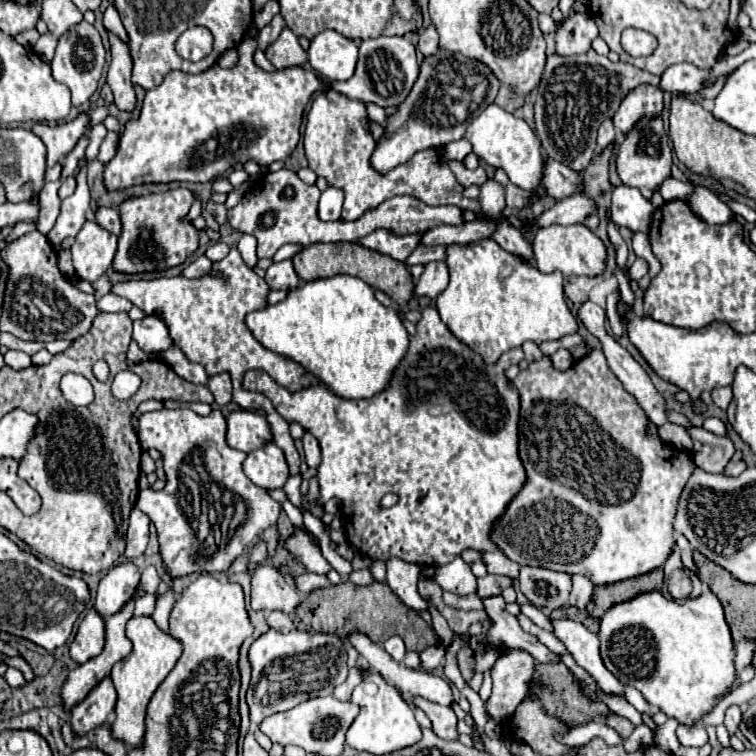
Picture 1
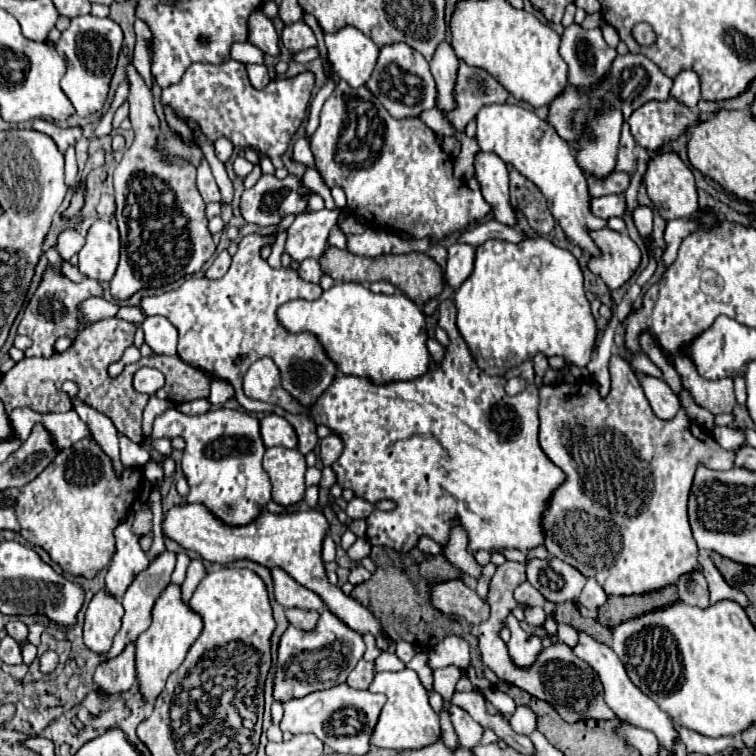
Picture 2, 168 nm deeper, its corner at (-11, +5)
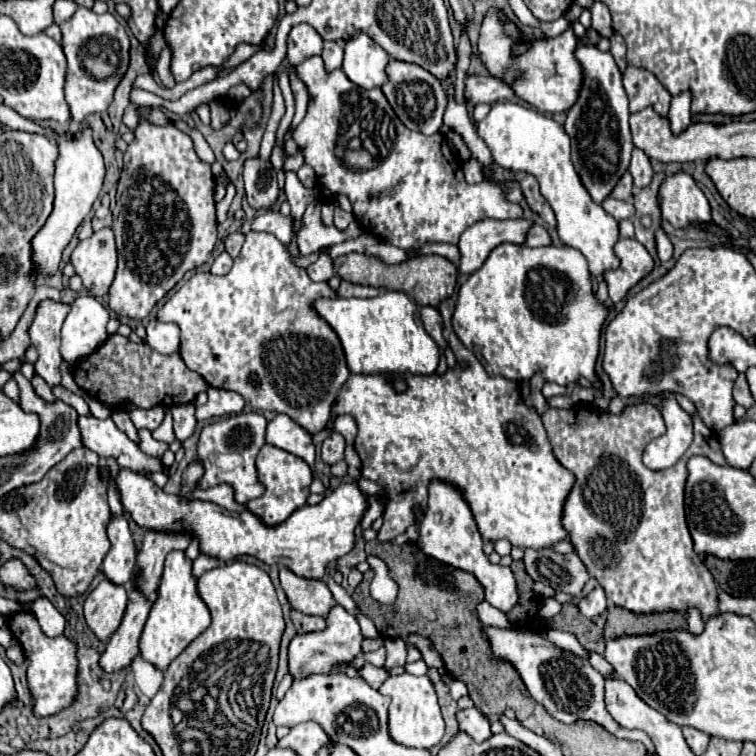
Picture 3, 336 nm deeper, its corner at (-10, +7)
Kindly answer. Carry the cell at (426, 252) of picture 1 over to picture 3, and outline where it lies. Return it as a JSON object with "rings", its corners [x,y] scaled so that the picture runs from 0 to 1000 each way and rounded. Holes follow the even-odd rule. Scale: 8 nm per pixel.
{"rings":[[[714,298],[701,300],[701,306],[696,308],[696,319],[693,319],[693,324],[698,324],[698,327],[714,327],[714,324],[728,324],[728,321],[730,321],[728,311]]]}

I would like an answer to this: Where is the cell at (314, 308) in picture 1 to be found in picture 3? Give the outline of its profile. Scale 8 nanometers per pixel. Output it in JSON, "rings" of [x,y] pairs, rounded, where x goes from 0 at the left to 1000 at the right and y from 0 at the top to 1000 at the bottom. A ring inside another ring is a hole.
{"rings":[[[508,385],[508,390],[492,396],[421,396],[413,409],[447,443],[466,493],[571,496],[579,485],[579,456],[561,435],[553,403],[534,385]]]}

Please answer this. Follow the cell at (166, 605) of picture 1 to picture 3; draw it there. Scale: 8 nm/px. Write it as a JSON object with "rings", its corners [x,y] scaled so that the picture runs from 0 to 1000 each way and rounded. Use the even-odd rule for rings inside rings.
{"rings":[[[265,734],[265,737],[257,742],[257,747],[254,747],[254,761],[262,766],[270,755],[278,755],[278,753],[283,753],[283,750],[288,750],[288,747],[291,747],[288,739],[275,737],[275,734]]]}

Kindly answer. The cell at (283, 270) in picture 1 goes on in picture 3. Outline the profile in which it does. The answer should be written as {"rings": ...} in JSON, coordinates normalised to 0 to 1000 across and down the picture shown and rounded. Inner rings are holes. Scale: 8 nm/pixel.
{"rings":[[[426,335],[413,351],[405,353],[405,358],[407,358],[407,364],[410,364],[413,372],[434,372],[442,364],[442,358],[439,358],[439,343],[431,335]]]}

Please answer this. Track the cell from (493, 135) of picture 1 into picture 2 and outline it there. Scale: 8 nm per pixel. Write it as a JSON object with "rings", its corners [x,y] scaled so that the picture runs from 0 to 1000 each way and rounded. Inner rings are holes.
{"rings":[[[652,136],[652,139],[642,139],[631,149],[628,184],[639,200],[657,202],[671,218],[676,218],[700,239],[705,239],[718,255],[718,261],[724,263],[724,274],[729,276],[734,292],[747,306],[750,316],[758,324],[769,327],[776,337],[792,340],[792,327],[787,324],[779,308],[790,303],[800,303],[803,292],[782,282],[776,234],[763,218],[750,187],[745,187],[724,160],[713,157],[705,147],[692,144],[687,139]]]}

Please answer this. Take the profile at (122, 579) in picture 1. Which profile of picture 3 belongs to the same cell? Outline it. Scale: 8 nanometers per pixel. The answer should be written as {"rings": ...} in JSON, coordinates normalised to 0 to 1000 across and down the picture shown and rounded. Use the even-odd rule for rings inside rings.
{"rings":[[[151,681],[143,694],[143,713],[148,718],[143,734],[135,745],[135,758],[151,774],[167,774],[180,753],[183,726],[175,713],[175,702],[169,697],[169,687],[164,681]]]}

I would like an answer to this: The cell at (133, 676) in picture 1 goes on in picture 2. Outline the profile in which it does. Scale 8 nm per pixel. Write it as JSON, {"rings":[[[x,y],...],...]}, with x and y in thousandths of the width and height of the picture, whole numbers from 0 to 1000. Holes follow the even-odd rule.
{"rings":[[[224,771],[202,803],[202,824],[179,848],[184,911],[194,927],[208,925],[208,919],[216,914],[221,896],[242,877],[250,856],[266,840],[266,832],[269,832],[269,819],[263,816],[263,811],[253,808],[253,803],[239,792],[239,774]]]}

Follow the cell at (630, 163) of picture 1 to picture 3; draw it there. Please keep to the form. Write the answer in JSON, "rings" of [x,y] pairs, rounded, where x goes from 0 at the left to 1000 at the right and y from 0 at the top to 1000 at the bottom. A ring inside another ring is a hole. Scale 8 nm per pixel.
{"rings":[[[913,229],[884,231],[870,250],[876,287],[889,300],[913,300],[913,292],[939,292],[939,271]]]}

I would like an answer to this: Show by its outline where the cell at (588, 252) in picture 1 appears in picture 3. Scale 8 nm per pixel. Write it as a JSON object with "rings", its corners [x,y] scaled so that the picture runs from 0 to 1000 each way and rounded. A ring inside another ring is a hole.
{"rings":[[[817,316],[812,324],[812,335],[820,343],[820,353],[810,358],[799,358],[799,372],[807,385],[807,396],[812,401],[823,398],[836,377],[841,377],[852,364],[857,364],[865,353],[862,340],[841,316]]]}

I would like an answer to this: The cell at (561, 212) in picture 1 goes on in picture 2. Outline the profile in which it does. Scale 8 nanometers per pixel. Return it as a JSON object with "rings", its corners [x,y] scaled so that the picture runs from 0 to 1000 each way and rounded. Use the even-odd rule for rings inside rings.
{"rings":[[[800,258],[800,261],[782,263],[782,279],[795,290],[824,287],[829,279],[829,269],[824,258]]]}

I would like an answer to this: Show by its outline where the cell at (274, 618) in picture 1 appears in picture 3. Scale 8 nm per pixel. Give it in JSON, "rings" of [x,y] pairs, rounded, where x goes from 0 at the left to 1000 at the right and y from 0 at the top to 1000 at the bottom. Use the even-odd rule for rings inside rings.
{"rings":[[[386,806],[384,811],[384,819],[392,829],[394,837],[410,837],[410,835],[426,835],[431,829],[431,821],[426,816],[418,816],[418,813],[402,813],[392,806]]]}

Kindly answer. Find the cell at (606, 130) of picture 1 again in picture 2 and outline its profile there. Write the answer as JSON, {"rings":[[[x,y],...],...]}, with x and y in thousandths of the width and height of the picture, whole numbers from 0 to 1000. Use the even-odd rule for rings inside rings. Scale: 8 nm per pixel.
{"rings":[[[827,163],[824,165],[824,176],[821,176],[821,192],[819,192],[819,208],[816,208],[816,226],[827,226],[832,231],[840,229],[843,224],[843,213],[840,213],[840,205],[837,205],[837,197],[840,197],[840,184],[835,181],[832,176],[832,165]]]}

